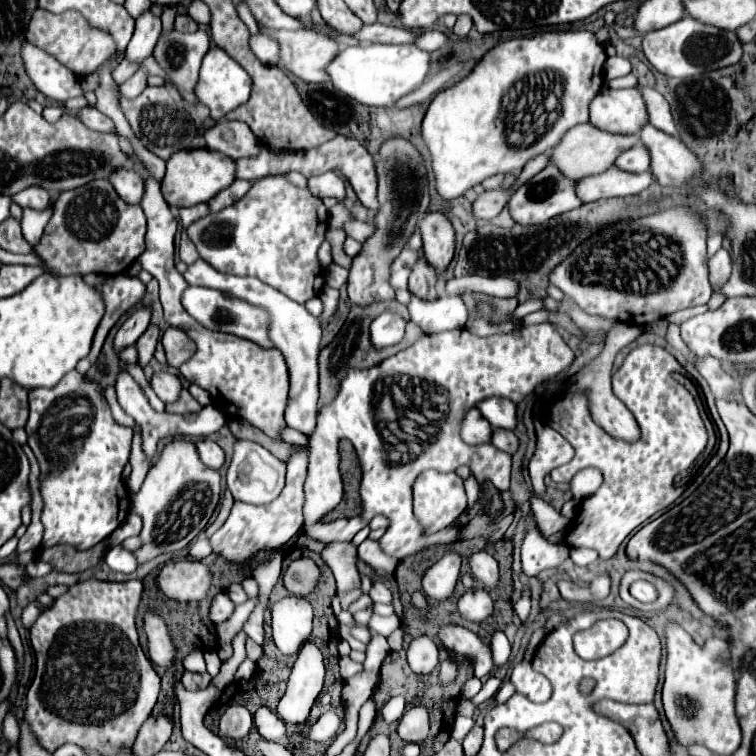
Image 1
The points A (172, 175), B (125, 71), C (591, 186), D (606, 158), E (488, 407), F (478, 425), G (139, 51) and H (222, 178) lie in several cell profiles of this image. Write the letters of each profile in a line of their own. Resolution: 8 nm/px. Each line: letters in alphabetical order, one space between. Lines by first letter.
A H
B
C
D
E
F
G

